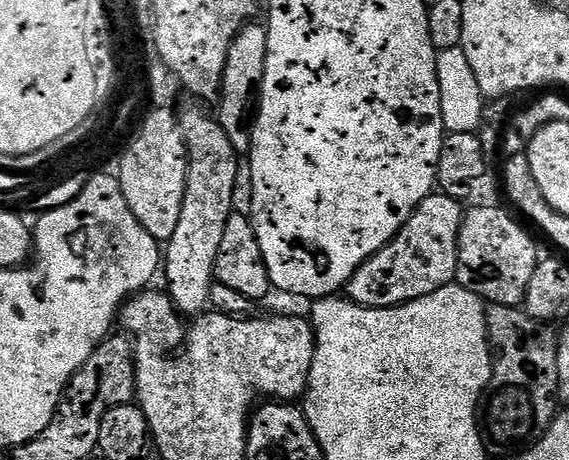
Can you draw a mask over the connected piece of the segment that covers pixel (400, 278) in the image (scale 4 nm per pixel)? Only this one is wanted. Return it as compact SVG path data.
M442 191L432 192L430 197L426 197L416 207L415 214L408 219L405 227L401 227L398 235L351 276L351 282L345 286L346 296L356 305L364 305L366 309L391 309L395 305L407 305L425 295L433 295L433 291L452 284L459 266L459 232L465 212L464 206L459 205L462 204L456 198Z

